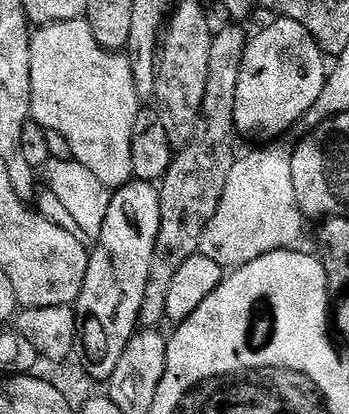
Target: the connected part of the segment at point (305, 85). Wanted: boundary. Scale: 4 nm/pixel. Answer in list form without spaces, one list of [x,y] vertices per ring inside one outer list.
[[[283,16],[277,17],[276,22],[272,22],[269,24],[265,30],[260,30],[255,35],[254,33],[249,37],[248,47],[246,48],[246,52],[244,53],[244,69],[245,71],[251,72],[255,66],[276,66],[276,70],[264,70],[260,75],[256,78],[256,86],[248,86],[245,85],[243,89],[241,89],[240,96],[236,100],[236,129],[239,131],[241,135],[244,134],[278,134],[274,136],[283,135],[285,132],[288,132],[293,125],[297,122],[297,119],[302,117],[306,111],[308,111],[311,106],[316,103],[318,100],[318,96],[322,96],[322,88],[324,87],[326,81],[326,66],[324,70],[324,61],[326,61],[326,55],[323,50],[320,49],[319,44],[314,40],[314,36],[306,29],[302,24],[298,24],[294,20],[290,20],[289,18],[285,18]]]

